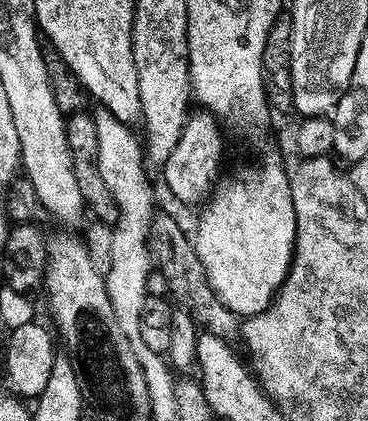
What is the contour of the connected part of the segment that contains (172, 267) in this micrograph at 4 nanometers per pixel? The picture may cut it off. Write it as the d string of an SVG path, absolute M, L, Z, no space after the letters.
M159 212L150 223L149 242L153 264L168 279L169 296L175 302L178 300L177 304L190 312L194 316L195 322L205 332L216 335L221 341L227 343L234 343L234 340L237 342L240 337L240 318L216 295L206 274L204 263L200 263L200 255L194 250L191 234L186 234L178 226L176 218Z

